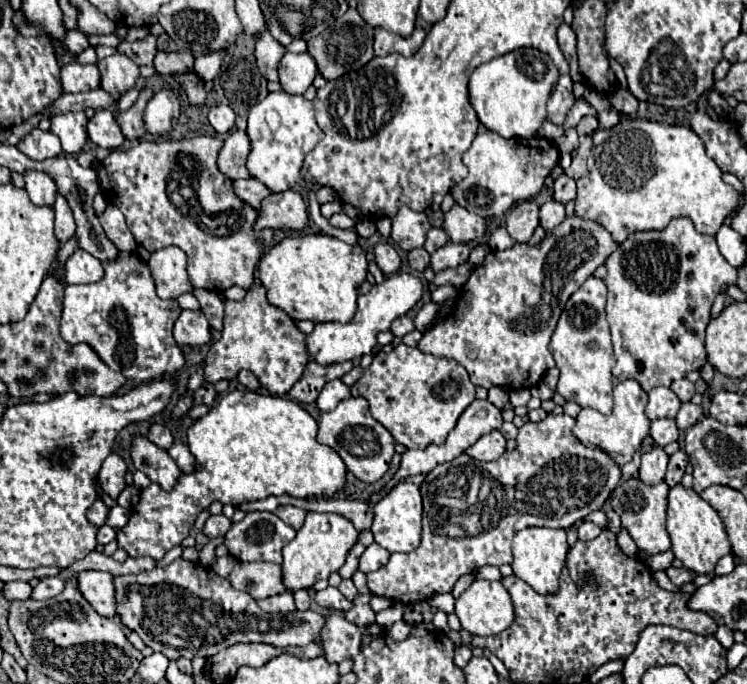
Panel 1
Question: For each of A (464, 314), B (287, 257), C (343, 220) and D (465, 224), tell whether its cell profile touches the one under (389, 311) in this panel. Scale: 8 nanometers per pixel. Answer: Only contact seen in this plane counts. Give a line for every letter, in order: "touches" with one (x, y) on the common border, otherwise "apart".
A: apart
B: touches (343, 322)
C: apart
D: apart

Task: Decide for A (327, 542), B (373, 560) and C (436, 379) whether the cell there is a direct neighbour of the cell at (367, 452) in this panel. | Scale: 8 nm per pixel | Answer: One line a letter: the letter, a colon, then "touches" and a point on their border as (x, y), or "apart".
A: apart
B: apart
C: touches (374, 418)

